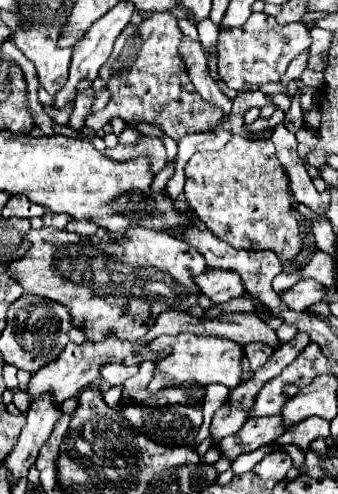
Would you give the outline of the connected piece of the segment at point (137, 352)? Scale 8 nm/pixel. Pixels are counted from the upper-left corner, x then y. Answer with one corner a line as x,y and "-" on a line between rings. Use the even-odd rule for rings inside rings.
106,338
102,342
84,342
84,344
74,344
70,342
64,352
60,354
60,358
56,362
50,362
48,366
44,366
42,370
38,370
32,380
30,380
30,396
42,396
44,392
52,392
56,402
64,402
66,398
76,396
80,390
94,386
100,380
100,368
104,364
122,364
124,366
140,365
146,360
158,362
164,356
168,356
168,350
162,352
154,352
150,350
148,344
142,344
140,340
120,340
120,338

